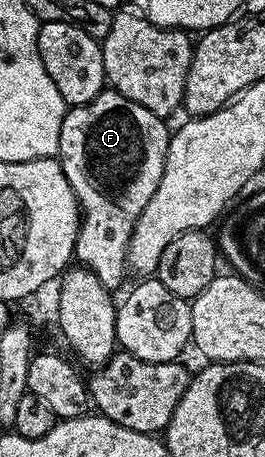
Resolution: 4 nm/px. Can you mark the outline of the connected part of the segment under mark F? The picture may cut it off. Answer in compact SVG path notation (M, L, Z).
M110 88L103 89L96 98L89 100L89 104L70 107L63 118L57 157L65 172L65 180L69 180L77 196L81 211L75 258L78 265L91 270L93 276L97 276L97 280L101 280L101 284L108 288L121 285L123 277L129 274L127 249L133 228L141 212L145 212L145 204L149 204L153 192L157 192L157 184L161 184L161 172L165 172L165 156L172 135L167 125L164 119L149 112L149 108L133 104L133 100Z

